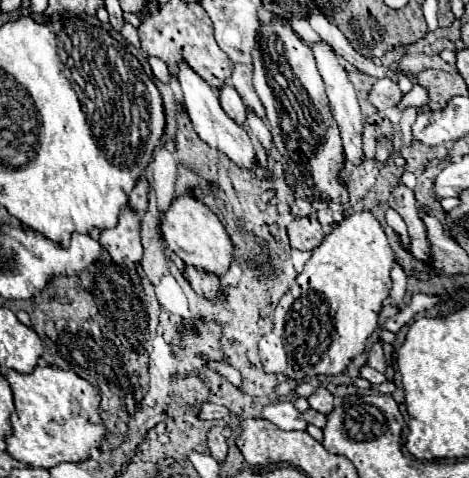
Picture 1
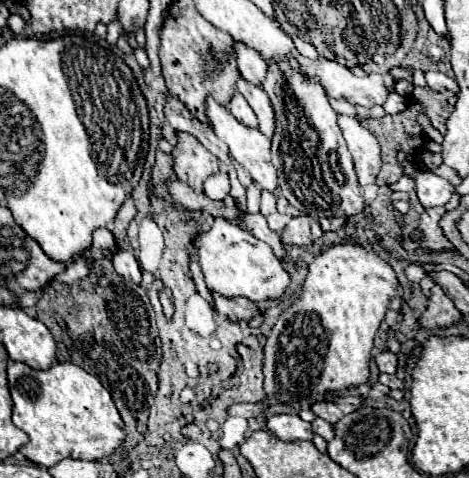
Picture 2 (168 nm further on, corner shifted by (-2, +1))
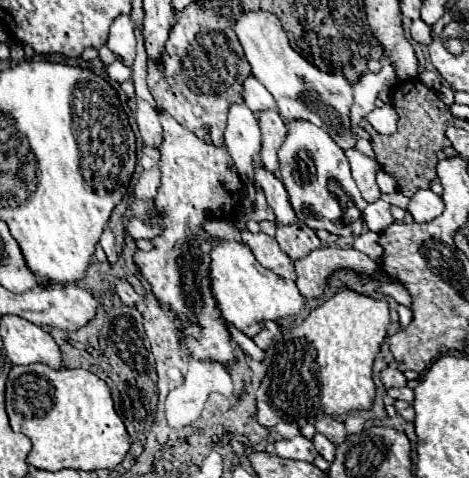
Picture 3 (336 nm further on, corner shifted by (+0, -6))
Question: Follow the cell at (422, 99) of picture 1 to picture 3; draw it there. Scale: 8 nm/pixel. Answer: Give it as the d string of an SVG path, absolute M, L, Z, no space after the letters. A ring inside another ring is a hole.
M391 104L375 108L373 112L367 114L367 120L379 134L393 134L397 130L397 112Z

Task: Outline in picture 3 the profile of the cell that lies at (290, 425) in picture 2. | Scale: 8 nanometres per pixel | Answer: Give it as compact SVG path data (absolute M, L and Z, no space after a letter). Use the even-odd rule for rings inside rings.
M297 436L293 440L279 440L275 442L275 452L281 458L287 460L303 460L303 462L313 462L317 458L317 450L313 448L313 442L307 440L305 436Z

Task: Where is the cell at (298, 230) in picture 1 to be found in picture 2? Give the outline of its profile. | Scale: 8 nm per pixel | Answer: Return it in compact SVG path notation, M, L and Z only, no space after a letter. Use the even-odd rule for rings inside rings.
M299 215L293 217L285 229L283 229L283 241L289 245L299 245L299 247L307 247L311 245L315 239L319 239L323 235L321 225L311 219L309 215Z

